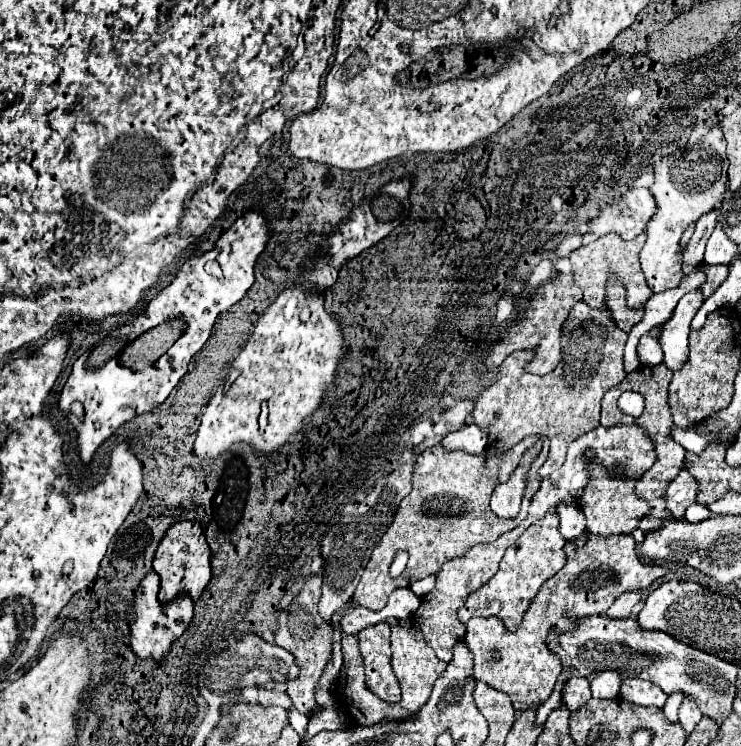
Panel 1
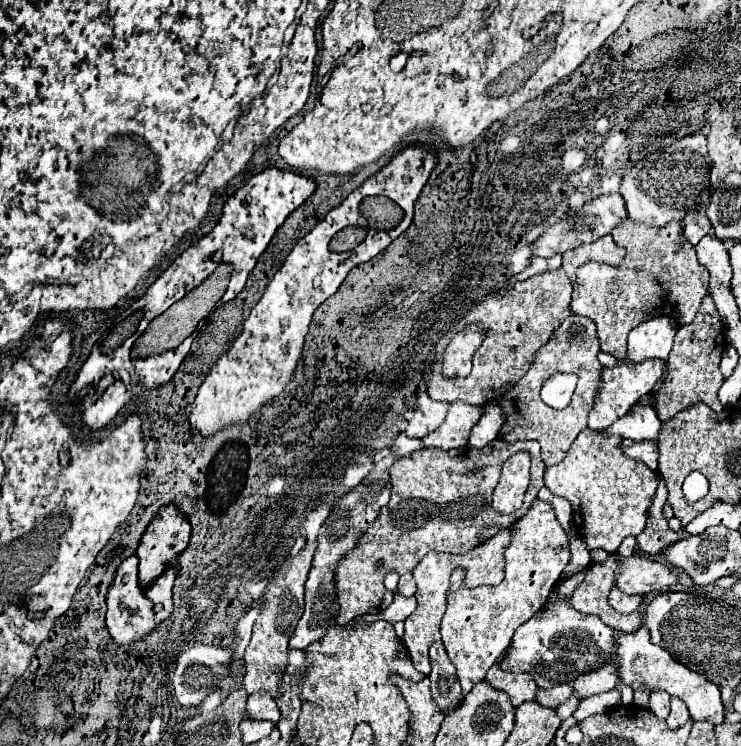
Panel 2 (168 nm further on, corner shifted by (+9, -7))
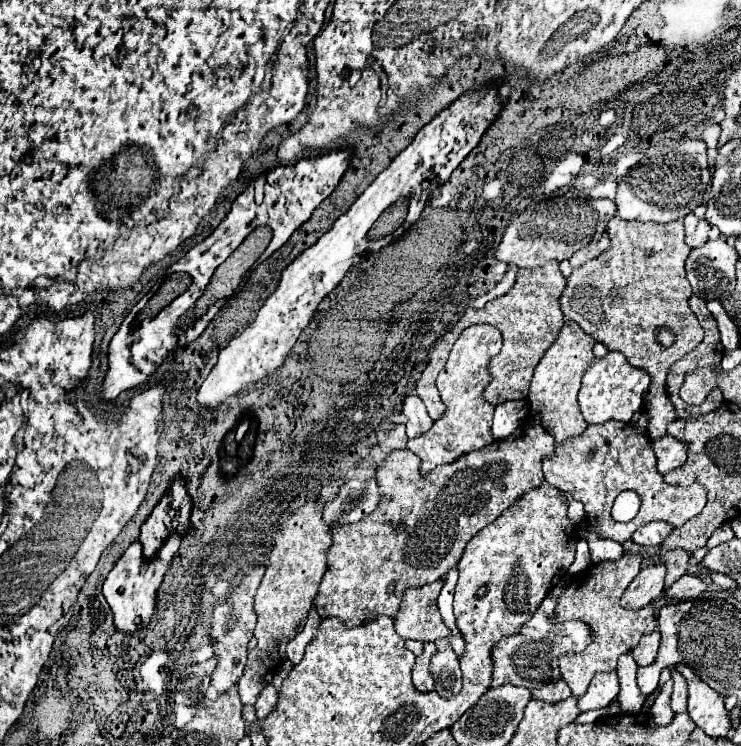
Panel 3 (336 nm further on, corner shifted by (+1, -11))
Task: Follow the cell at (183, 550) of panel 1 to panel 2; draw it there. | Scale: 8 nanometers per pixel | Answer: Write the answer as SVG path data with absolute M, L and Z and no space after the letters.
M174 506L160 508L156 518L150 522L146 532L142 534L140 546L136 550L136 556L140 560L140 582L142 582L144 590L150 588L166 572L166 568L178 564L178 556L188 548L190 530L192 530L190 522Z

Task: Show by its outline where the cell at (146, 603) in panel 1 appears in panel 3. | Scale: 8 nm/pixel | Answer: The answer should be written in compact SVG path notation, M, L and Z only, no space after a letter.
M176 532L164 540L162 548L156 552L154 558L144 558L142 544L136 540L116 560L114 568L110 570L108 578L104 580L102 594L114 614L114 626L120 632L136 632L138 628L142 628L142 624L146 624L150 620L150 616L156 610L156 590L158 590L178 546L180 546L180 534Z

